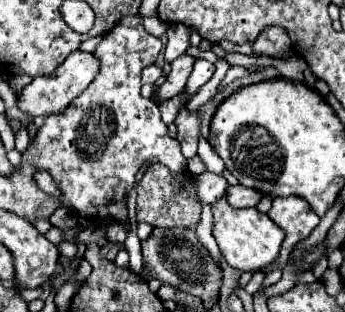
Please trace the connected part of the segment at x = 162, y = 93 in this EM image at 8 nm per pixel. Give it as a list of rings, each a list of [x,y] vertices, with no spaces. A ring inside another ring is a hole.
[[[181,55],[177,57],[173,63],[171,63],[171,73],[169,77],[165,79],[165,83],[157,89],[157,97],[159,101],[165,101],[169,97],[175,97],[179,95],[183,89],[185,89],[185,83],[189,79],[189,73],[193,69],[193,63],[195,59],[191,55]]]

